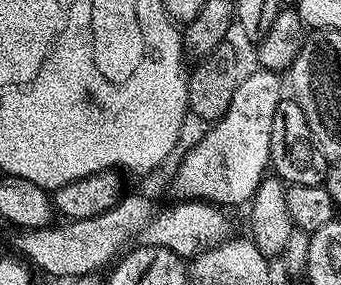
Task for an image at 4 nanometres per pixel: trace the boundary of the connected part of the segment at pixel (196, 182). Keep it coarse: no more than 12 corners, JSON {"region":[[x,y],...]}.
{"region":[[245,73],[172,178],[180,200],[251,203],[281,75]]}

